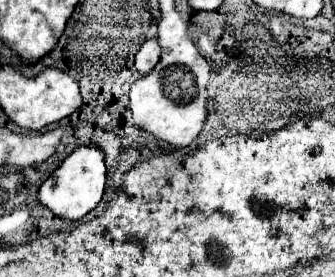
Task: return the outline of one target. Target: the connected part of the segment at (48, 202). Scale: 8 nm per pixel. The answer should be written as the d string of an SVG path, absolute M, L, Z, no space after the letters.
M82 144L74 148L74 152L52 172L52 176L40 186L38 200L50 208L60 218L78 220L90 210L98 206L104 194L106 184L106 164L104 164L104 152L100 146L94 144Z

